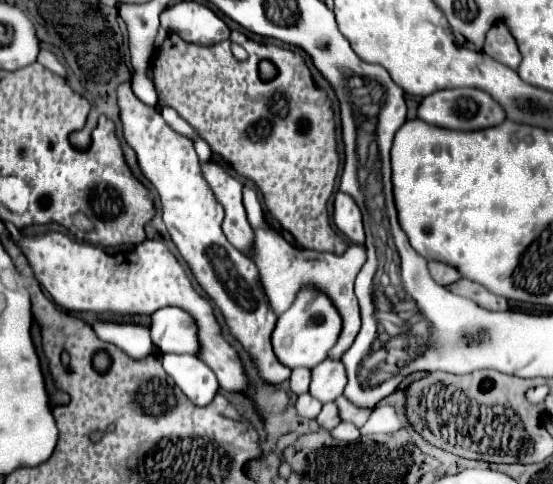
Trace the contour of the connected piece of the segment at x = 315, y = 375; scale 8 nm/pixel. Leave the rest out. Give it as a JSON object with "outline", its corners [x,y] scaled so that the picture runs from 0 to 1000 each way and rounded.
{"outline":[[[590,742],[579,754],[564,762],[564,787],[561,787],[561,812],[579,833],[597,833],[608,820],[618,816],[626,795],[626,767],[615,746]]]}

